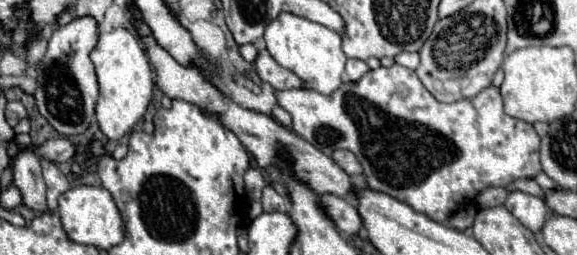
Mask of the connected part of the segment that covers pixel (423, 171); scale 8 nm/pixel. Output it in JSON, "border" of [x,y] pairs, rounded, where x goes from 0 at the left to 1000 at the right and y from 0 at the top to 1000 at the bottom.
{"border":[[[679,251],[676,267],[659,259],[659,275],[638,275],[620,322],[596,322],[582,361],[575,361],[575,376],[562,376],[548,353],[537,345],[506,345],[506,353],[492,353],[492,361],[478,361],[482,408],[503,439],[506,455],[506,510],[523,533],[527,549],[541,557],[541,573],[548,573],[551,588],[558,588],[562,604],[575,604],[579,588],[607,588],[627,643],[631,659],[631,698],[634,698],[634,737],[641,745],[655,745],[666,753],[693,792],[704,792],[707,808],[714,808],[721,831],[738,839],[742,855],[773,878],[780,839],[804,800],[815,800],[835,745],[849,737],[849,729],[880,729],[884,714],[898,706],[898,698],[925,698],[939,651],[936,651],[936,533],[929,525],[925,494],[908,478],[908,471],[894,471],[880,447],[873,447],[873,416],[870,416],[870,384],[867,384],[867,353],[860,353],[856,337],[846,337],[842,353],[835,353],[832,369],[825,369],[825,384],[808,384],[797,400],[783,400],[783,408],[769,408],[759,400],[738,345],[735,329],[724,314],[721,282],[711,267],[700,267],[693,251]]]}

